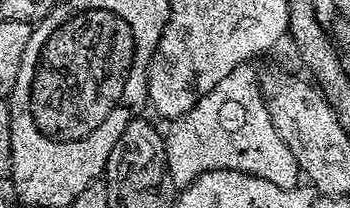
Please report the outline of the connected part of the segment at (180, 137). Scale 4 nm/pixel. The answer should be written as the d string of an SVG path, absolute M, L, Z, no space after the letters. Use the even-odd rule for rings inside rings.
M250 66L233 69L229 77L221 77L213 89L196 99L193 109L170 124L171 132L166 132L166 170L176 188L186 189L194 179L206 171L243 171L246 175L256 175L258 179L269 181L278 187L294 187L300 182L299 162L289 153L289 145L281 141L267 108L264 88L259 88Z

